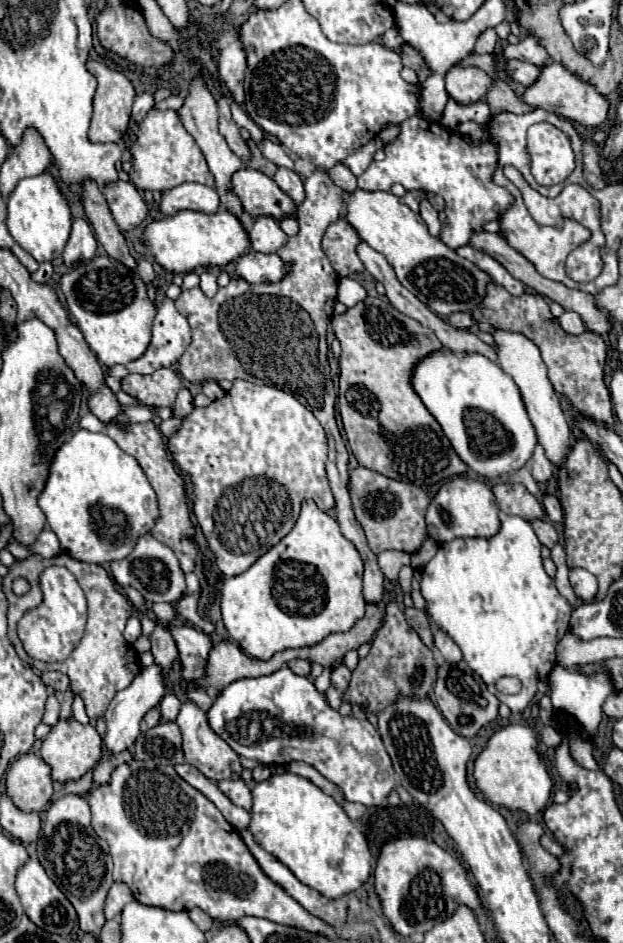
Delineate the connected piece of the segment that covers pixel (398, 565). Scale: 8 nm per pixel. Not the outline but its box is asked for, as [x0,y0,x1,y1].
[377,550,409,584]

